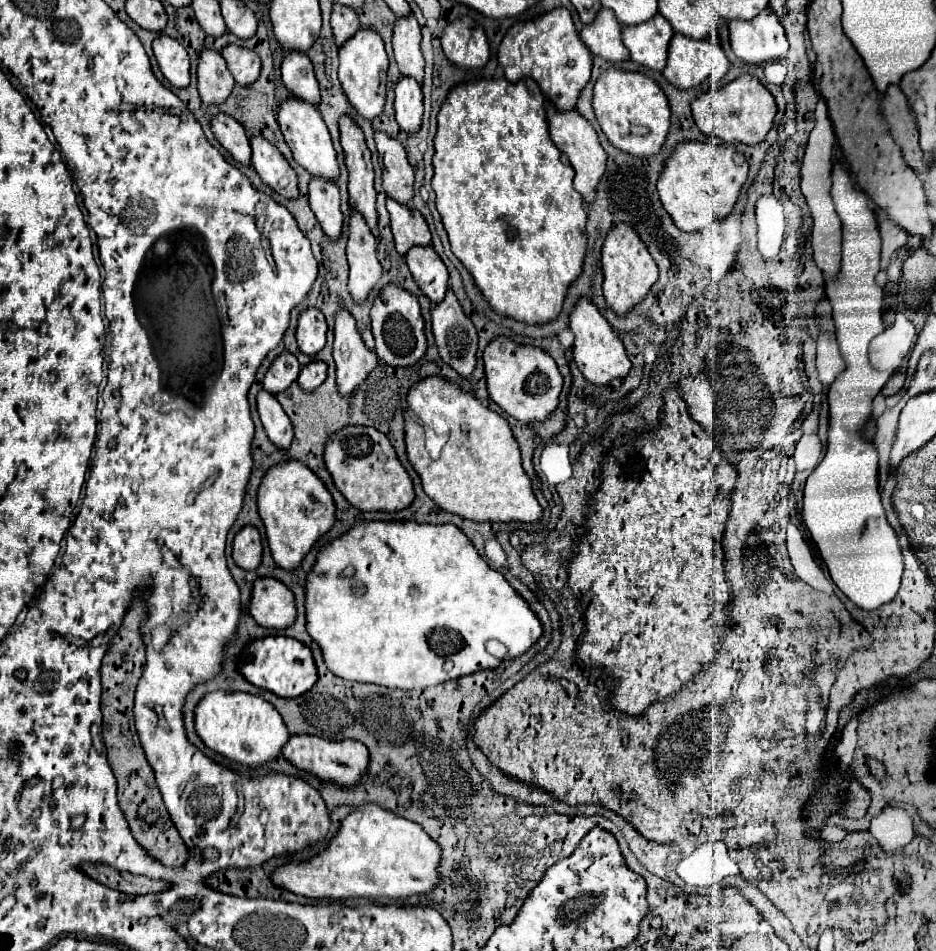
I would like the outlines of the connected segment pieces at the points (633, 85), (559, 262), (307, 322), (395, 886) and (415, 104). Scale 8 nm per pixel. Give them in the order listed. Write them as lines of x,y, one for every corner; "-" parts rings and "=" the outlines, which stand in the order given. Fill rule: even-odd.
619,68
605,70
593,86
593,110
609,142
633,156
655,156
669,132
669,104
659,84
641,74
=
483,78
483,80
471,80
465,84
459,84
451,88
447,94
445,102
441,104
441,110
437,114
437,132
435,132
435,154
433,154
433,190
437,196
437,210
441,214
443,226
447,230
451,250
453,254
463,262
463,266
471,272
477,288
483,292
485,300
493,306
495,312
529,322
529,324
543,324
561,312
565,292
569,284
581,274
583,270
583,258
585,258
585,246
587,246
587,232
585,232
585,222
587,214
583,208
581,194
573,188
573,168
569,164
561,162
561,152
549,138
549,128
547,128
547,114
545,114
545,96
535,80
521,78
517,82
509,82
505,78
=
307,308
299,314
295,336
301,352
315,356
325,346
325,334
327,334
327,324
319,308
=
365,804
359,808
353,808
351,814
341,822
337,834
329,840
327,848
319,852
317,856
295,862
289,860
283,866
275,868
269,874
269,880
279,886
287,888
293,894
307,896
307,898
317,898
317,900
347,900
347,898
367,898
367,900
377,900
377,898
409,898
409,896
419,896
429,890
433,890
441,878
437,874
437,864
441,858
441,848
429,840
425,830
411,822
405,820
377,804
=
401,76
395,84
395,116
403,132
413,134
421,128
423,92
421,84
411,76

